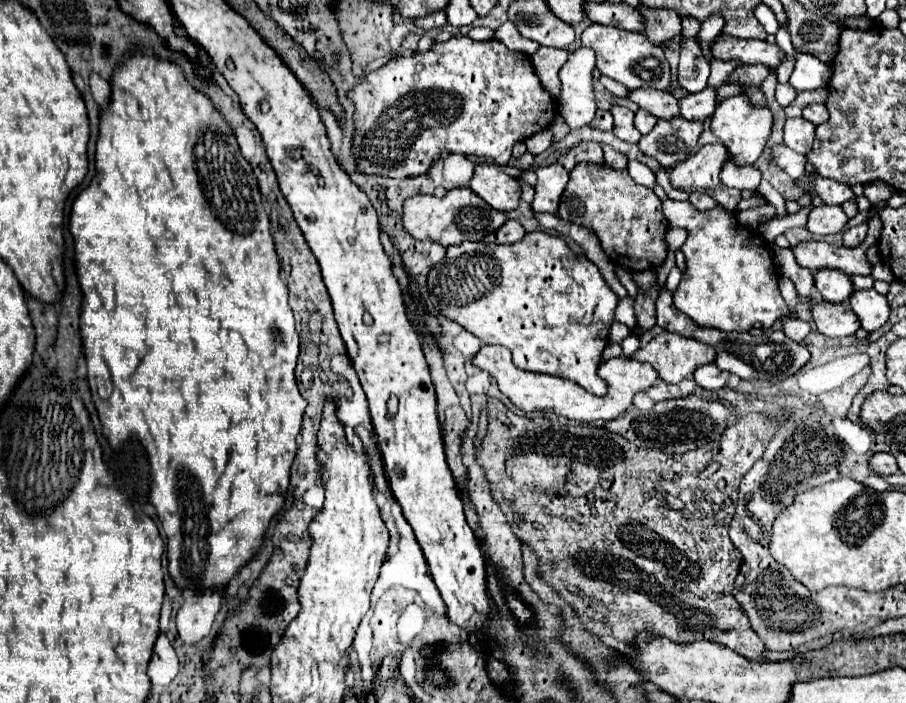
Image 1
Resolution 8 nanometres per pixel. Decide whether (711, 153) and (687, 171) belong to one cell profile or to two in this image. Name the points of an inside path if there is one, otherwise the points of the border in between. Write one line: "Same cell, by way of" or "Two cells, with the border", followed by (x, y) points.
Same cell, by way of (686, 169)

